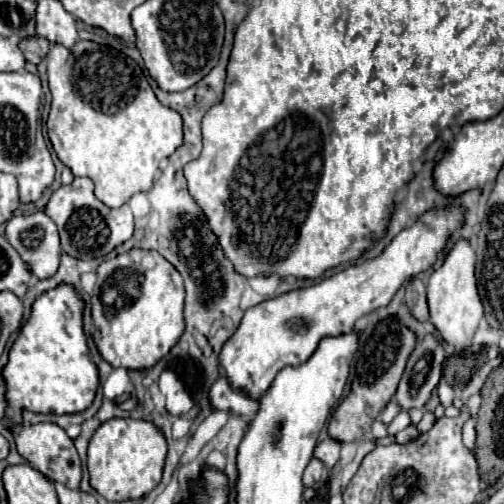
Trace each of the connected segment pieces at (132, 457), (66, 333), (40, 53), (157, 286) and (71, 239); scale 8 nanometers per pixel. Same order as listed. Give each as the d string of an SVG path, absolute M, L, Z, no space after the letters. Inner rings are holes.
M109 419L105 421L89 441L89 483L107 501L141 499L157 487L163 473L167 455L165 437L157 427L143 419Z
M59 285L45 291L33 303L29 321L21 327L19 337L9 349L9 361L1 375L5 379L5 419L23 423L23 411L31 413L79 413L85 411L97 391L97 367L89 357L81 321L83 301L71 285Z
M43 37L23 39L23 41L19 41L19 47L21 47L25 59L31 61L31 63L35 63L35 65L37 65L41 59L45 59L47 53L49 53L49 41L43 39Z
M131 249L107 259L97 269L97 283L91 293L91 317L95 323L93 341L99 355L111 367L147 371L181 337L183 323L183 279L177 269L157 251Z
M75 179L71 185L61 185L51 193L45 213L57 223L61 247L75 259L93 259L109 255L117 245L133 237L133 215L129 205L111 209L93 195L91 179Z

